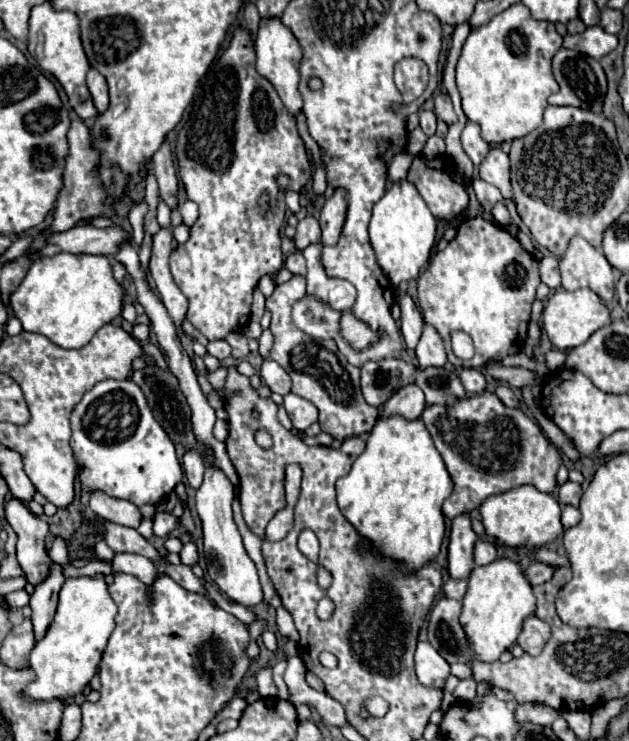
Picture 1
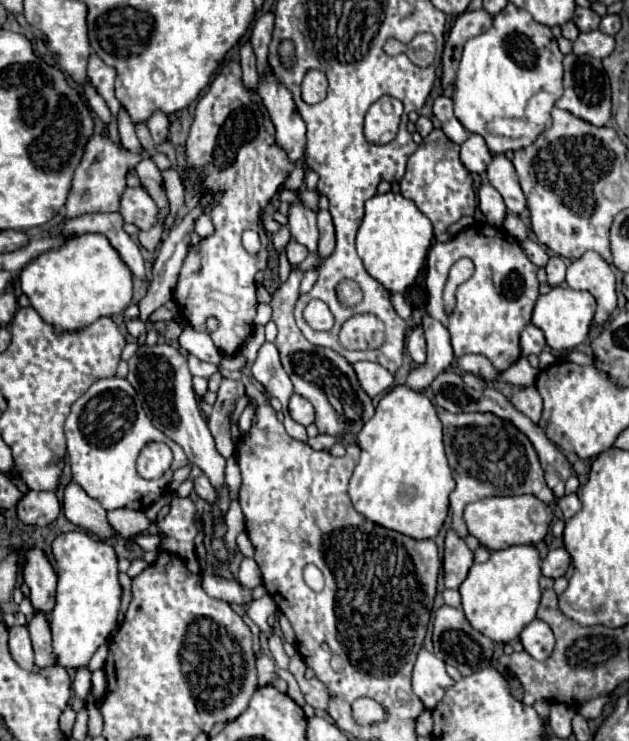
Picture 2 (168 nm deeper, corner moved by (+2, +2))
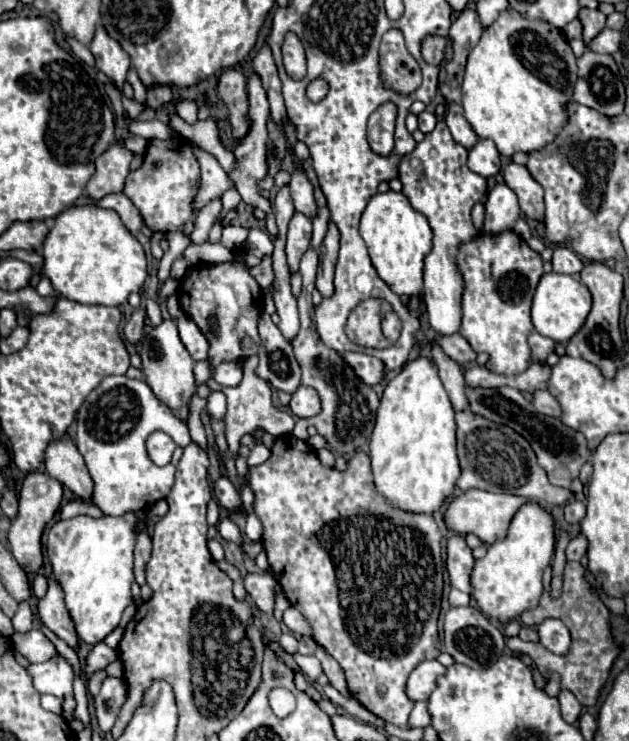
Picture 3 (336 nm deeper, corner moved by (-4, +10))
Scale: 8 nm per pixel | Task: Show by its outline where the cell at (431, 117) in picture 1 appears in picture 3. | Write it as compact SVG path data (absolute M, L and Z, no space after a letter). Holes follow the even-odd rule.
M422 112L422 114L418 116L418 122L420 122L418 128L420 128L424 134L428 134L428 132L432 132L434 126L436 126L436 116L430 114L430 112Z

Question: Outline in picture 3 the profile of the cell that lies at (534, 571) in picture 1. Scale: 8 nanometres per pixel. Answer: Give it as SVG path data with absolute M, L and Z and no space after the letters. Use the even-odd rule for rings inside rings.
M578 534L570 540L570 544L566 548L566 558L568 560L580 560L586 554L586 550L588 550L588 540L582 534Z

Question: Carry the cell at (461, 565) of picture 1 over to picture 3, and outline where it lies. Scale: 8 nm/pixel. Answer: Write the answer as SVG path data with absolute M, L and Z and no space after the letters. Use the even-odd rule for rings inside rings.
M450 534L448 536L448 560L446 560L446 568L448 568L448 574L450 574L452 588L458 588L458 590L468 592L468 594L472 592L472 586L470 586L472 566L474 566L472 550L466 546L464 536Z

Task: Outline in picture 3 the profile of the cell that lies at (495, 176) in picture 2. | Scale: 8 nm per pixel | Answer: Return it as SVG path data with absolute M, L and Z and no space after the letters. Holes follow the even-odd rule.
M510 162L504 168L504 182L514 190L518 196L522 212L532 220L544 218L544 190L542 186L530 176L526 166Z

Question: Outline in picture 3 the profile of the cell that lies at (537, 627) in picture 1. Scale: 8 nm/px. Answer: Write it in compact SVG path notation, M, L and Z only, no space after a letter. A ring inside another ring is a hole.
M544 620L542 624L538 624L538 636L540 642L554 654L568 654L570 650L570 632L564 626L562 620Z

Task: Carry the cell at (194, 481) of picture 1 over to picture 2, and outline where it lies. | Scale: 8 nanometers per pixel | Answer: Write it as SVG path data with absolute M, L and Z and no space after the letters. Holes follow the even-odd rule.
M200 474L200 476L194 478L194 492L196 492L200 498L204 498L206 502L214 502L214 500L216 500L216 490L212 488L210 480L208 480L204 474Z

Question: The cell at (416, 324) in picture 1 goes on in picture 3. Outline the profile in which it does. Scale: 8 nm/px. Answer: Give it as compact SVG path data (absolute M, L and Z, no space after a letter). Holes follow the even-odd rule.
M432 346L430 358L436 362L442 384L450 396L450 402L454 406L454 410L468 410L468 398L466 398L466 382L464 382L464 374L460 370L460 366L448 358L440 346Z

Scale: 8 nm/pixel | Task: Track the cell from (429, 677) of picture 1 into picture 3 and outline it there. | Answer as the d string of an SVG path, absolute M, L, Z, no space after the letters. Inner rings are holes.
M424 660L422 664L418 664L410 672L410 678L406 682L408 698L414 702L426 700L432 694L432 690L436 688L436 678L444 672L446 672L446 668L438 660Z

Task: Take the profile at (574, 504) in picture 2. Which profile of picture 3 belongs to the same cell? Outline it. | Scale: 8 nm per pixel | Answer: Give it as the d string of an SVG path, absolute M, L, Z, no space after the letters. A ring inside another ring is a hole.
M572 500L564 506L564 516L566 516L568 524L578 524L586 516L586 506L578 500Z

